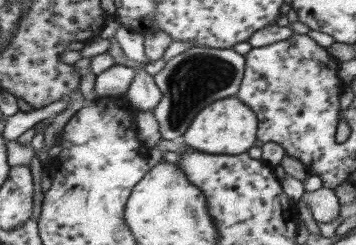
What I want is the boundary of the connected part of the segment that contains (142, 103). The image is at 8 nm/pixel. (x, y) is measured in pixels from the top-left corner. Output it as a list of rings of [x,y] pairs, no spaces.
[[[145,68],[135,69],[126,95],[138,111],[153,111],[158,101],[161,101],[161,90]]]

